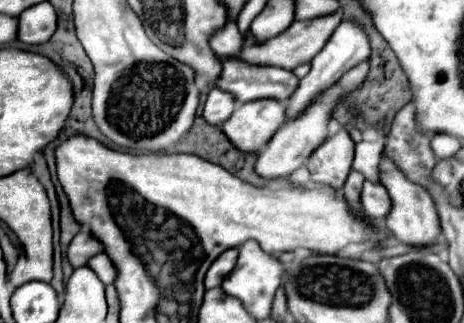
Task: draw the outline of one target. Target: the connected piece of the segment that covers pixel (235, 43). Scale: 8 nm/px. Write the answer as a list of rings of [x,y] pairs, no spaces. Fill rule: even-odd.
[[[229,22],[223,32],[217,32],[211,38],[211,48],[217,56],[237,56],[243,50],[243,36],[237,30],[235,22]]]

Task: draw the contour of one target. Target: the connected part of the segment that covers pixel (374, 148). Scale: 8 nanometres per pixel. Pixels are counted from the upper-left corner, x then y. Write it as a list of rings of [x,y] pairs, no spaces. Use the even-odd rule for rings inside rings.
[[[359,142],[355,144],[355,160],[353,170],[361,172],[365,180],[373,184],[381,184],[379,176],[379,162],[381,162],[383,142]]]

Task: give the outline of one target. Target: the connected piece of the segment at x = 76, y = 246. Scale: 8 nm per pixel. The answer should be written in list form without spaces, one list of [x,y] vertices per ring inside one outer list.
[[[83,228],[83,230],[71,240],[67,256],[69,256],[71,266],[73,266],[73,268],[79,268],[79,266],[85,266],[85,264],[89,262],[89,258],[93,258],[93,256],[97,256],[97,254],[103,254],[103,252],[105,252],[103,244],[101,244],[87,228]]]

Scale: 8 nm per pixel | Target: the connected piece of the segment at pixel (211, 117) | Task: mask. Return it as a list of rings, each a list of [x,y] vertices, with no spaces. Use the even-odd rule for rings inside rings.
[[[213,88],[209,92],[209,98],[205,102],[205,110],[203,110],[203,118],[213,124],[213,126],[221,126],[225,120],[229,120],[229,116],[235,110],[235,96],[231,96],[229,92],[223,92],[219,88]]]

